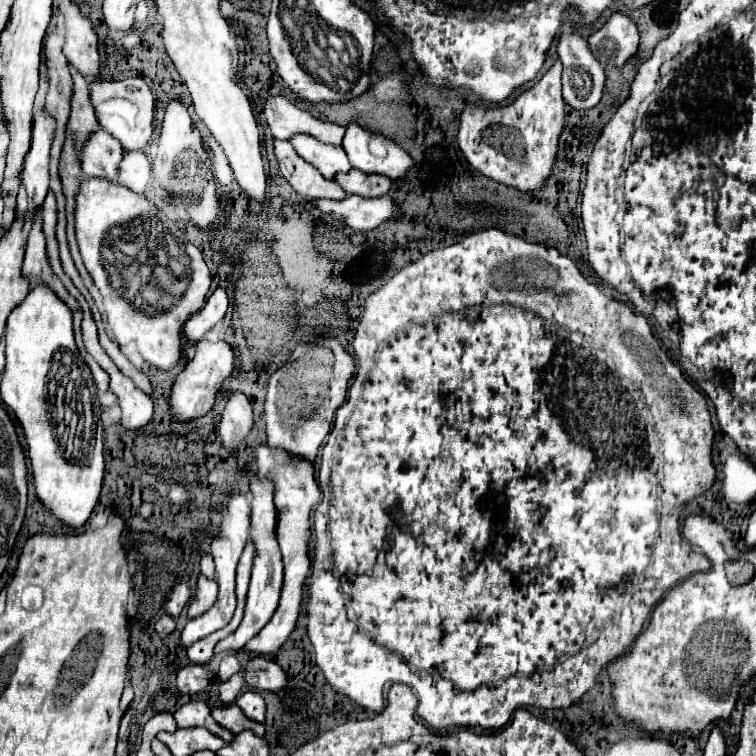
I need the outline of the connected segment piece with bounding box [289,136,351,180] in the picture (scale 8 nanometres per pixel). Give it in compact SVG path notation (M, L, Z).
M293 136L289 142L297 150L297 154L313 164L327 180L335 180L339 172L351 170L347 154L341 146L335 148L331 144L319 144L317 140L311 140L311 136Z

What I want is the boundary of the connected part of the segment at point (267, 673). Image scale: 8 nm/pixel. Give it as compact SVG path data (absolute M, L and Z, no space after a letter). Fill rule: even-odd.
M253 658L245 666L245 682L251 688L281 692L287 686L287 674L277 662L269 662L265 658Z

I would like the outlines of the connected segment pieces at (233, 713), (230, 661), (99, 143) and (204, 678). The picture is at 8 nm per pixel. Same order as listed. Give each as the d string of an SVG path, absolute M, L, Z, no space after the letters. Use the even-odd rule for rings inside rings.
M237 704L213 708L211 716L215 718L217 724L221 724L223 728L227 728L229 732L237 734L241 730L251 730L255 736L263 736L265 734L265 728L261 724L255 724L253 720L247 720L247 716L243 716L243 712L239 712Z
M233 656L223 658L223 660L221 660L221 666L219 666L219 678L225 682L225 680L229 680L233 674L237 674L239 670L241 670L241 664L239 664L237 658L233 658Z
M95 130L89 134L81 148L81 172L83 176L101 176L105 180L115 180L121 158L123 148L119 146L119 142L111 134Z
M189 664L177 672L177 690L181 694L197 694L209 684L207 670L203 666Z

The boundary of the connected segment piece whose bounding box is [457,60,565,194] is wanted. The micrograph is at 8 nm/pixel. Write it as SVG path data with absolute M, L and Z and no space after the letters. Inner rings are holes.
M557 60L537 86L521 92L511 106L479 108L475 104L467 104L461 114L457 144L477 172L527 194L545 186L557 158L559 134L565 124L562 69L562 63Z

